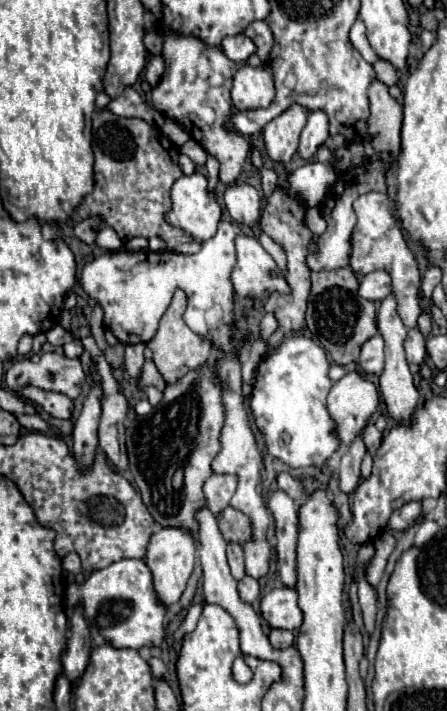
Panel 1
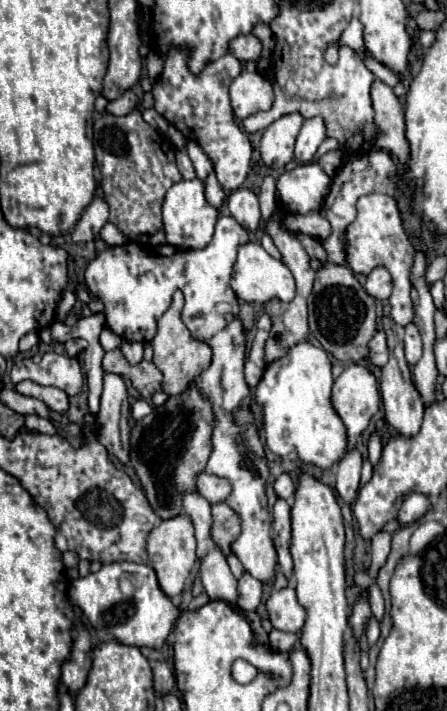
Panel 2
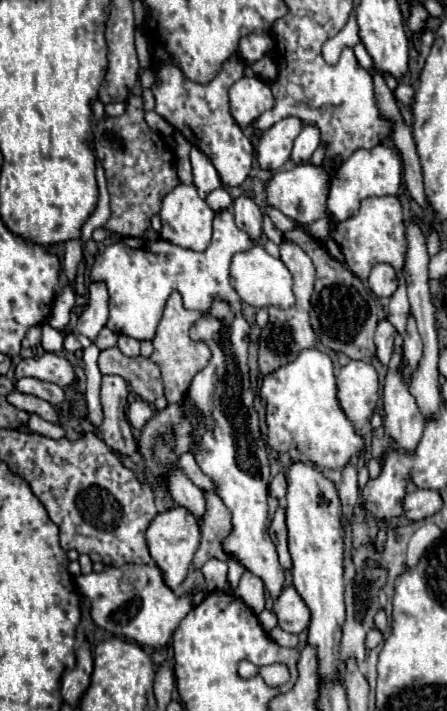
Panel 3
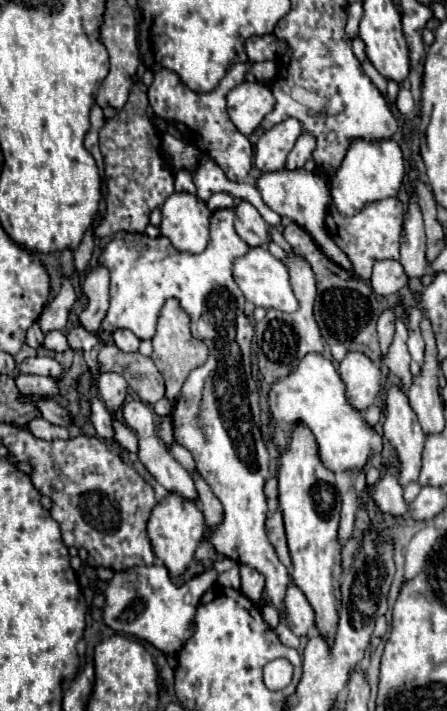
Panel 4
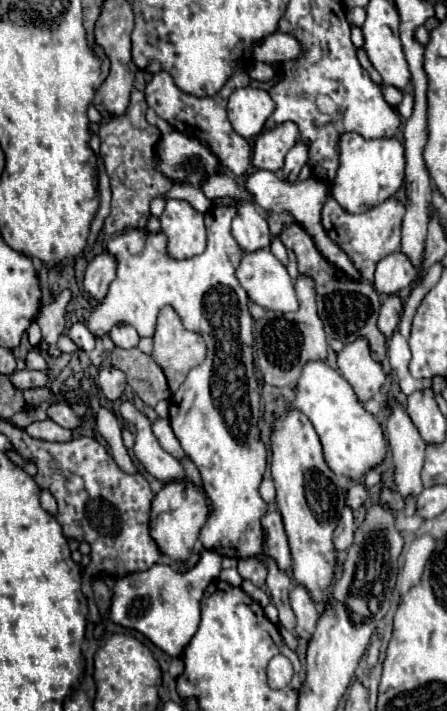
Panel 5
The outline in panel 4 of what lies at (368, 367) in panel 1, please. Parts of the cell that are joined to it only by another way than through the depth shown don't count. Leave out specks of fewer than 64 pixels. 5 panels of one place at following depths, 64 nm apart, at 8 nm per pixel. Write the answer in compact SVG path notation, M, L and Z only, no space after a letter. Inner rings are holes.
M386 310L380 314L378 318L378 340L380 340L380 350L382 350L382 358L386 358L388 354L388 346L394 338L394 320L396 320L396 314L394 310Z

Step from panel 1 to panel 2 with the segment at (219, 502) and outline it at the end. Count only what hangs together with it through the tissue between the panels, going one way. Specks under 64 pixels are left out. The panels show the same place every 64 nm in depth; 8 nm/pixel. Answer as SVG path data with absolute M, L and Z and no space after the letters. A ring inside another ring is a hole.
M200 474L198 476L198 492L210 502L210 504L218 504L224 502L230 492L232 492L232 484L228 484L228 480L212 476L212 474Z

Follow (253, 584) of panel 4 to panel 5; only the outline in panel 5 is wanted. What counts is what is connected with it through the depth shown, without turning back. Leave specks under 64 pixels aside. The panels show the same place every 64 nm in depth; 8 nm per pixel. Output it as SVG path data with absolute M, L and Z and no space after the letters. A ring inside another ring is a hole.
M246 558L238 562L238 572L244 580L250 580L256 588L262 588L266 584L266 568L260 562L260 558Z

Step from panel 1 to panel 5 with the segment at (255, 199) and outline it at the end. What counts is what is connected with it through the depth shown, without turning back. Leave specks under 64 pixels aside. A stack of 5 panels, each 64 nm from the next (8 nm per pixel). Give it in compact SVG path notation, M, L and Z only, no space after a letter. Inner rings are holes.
M250 202L238 204L238 214L232 222L232 236L244 248L244 252L268 248L272 240L268 220Z

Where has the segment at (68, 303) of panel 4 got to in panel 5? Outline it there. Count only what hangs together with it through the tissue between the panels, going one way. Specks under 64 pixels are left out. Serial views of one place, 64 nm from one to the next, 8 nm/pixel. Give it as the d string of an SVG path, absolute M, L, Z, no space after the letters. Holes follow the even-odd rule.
M62 290L58 294L58 298L52 304L42 306L40 314L36 316L36 322L42 330L42 338L48 344L48 352L52 356L60 356L60 350L56 348L56 340L64 332L64 314L66 314L66 306L68 306L70 298L72 298L72 292Z

